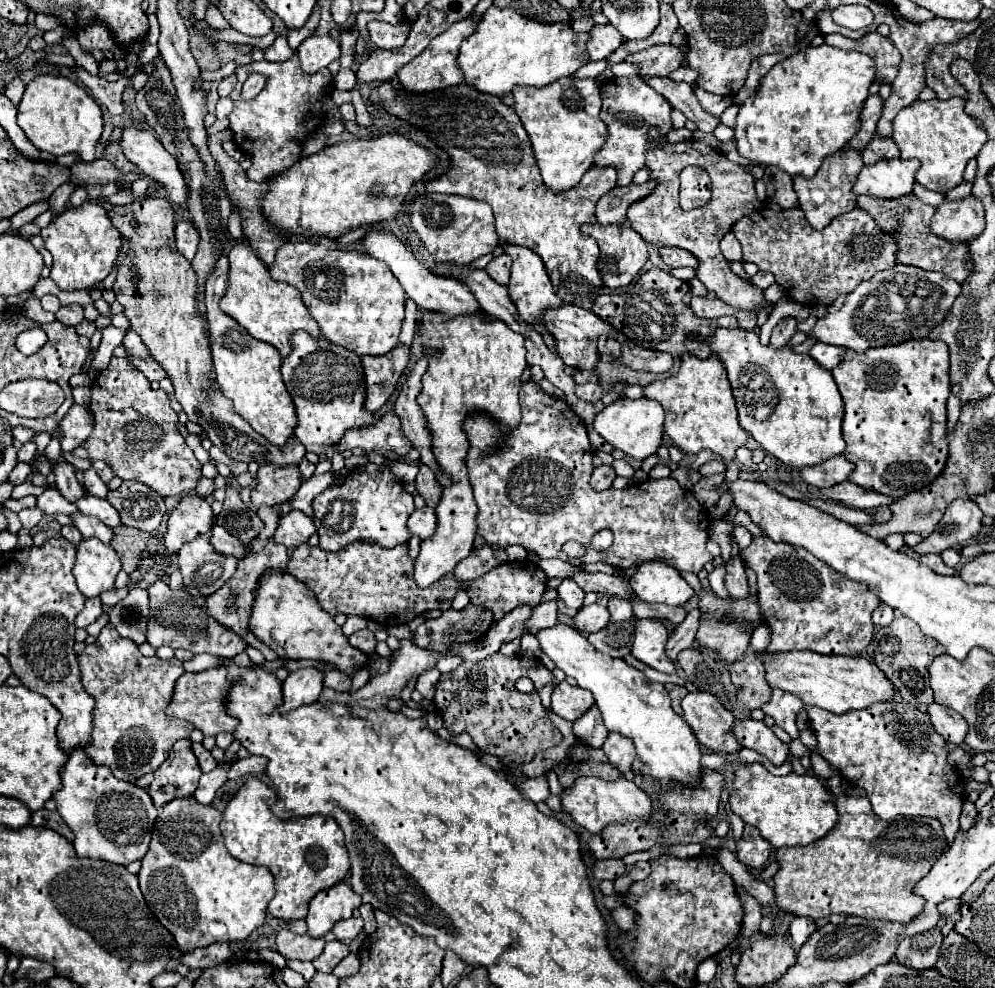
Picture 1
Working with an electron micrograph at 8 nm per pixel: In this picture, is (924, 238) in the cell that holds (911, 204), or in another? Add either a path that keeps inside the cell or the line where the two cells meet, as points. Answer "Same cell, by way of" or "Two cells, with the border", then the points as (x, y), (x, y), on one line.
Same cell, by way of (914, 218), (916, 234)

